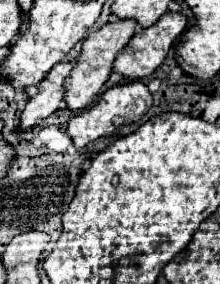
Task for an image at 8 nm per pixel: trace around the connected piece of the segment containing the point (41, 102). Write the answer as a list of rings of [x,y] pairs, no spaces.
[[[58,63],[50,69],[44,81],[38,85],[38,93],[26,103],[26,109],[20,115],[20,131],[28,131],[40,125],[42,119],[52,115],[58,109],[64,109],[62,83],[70,75],[72,63]]]

